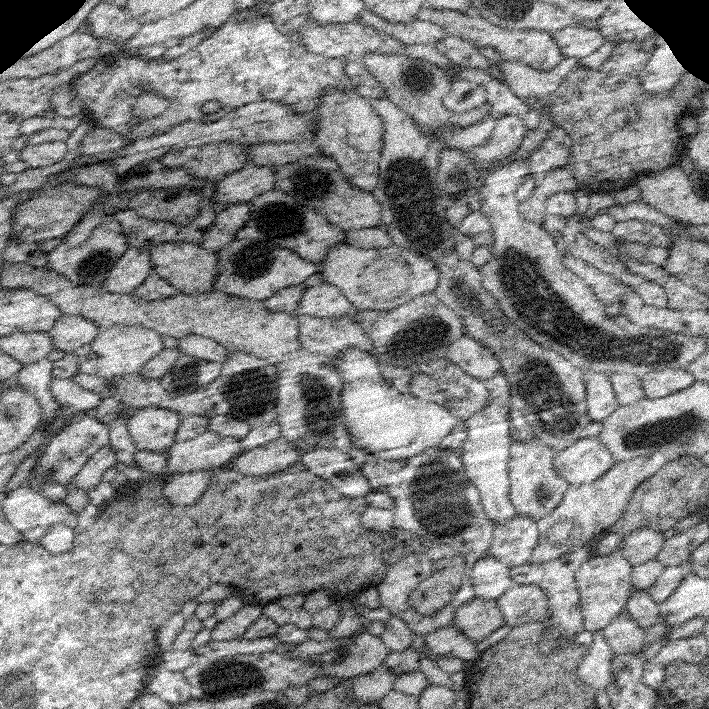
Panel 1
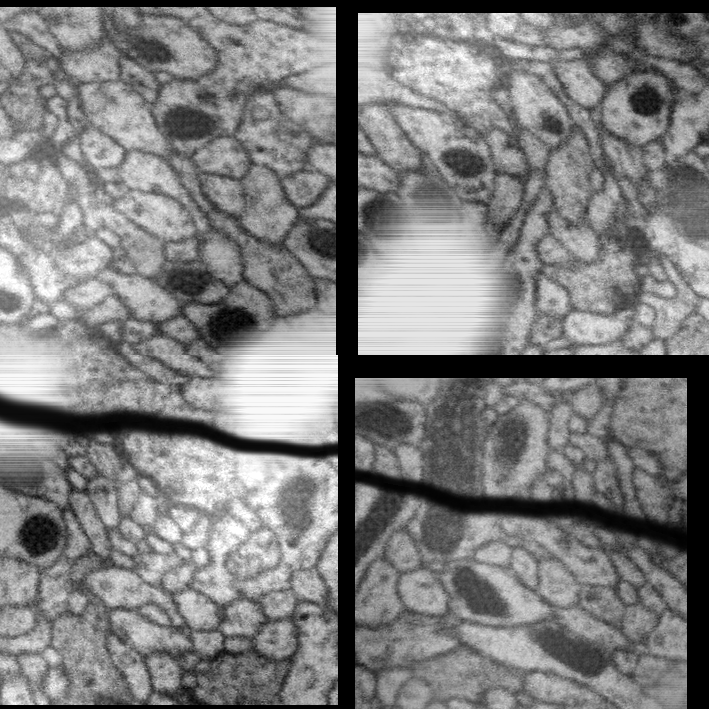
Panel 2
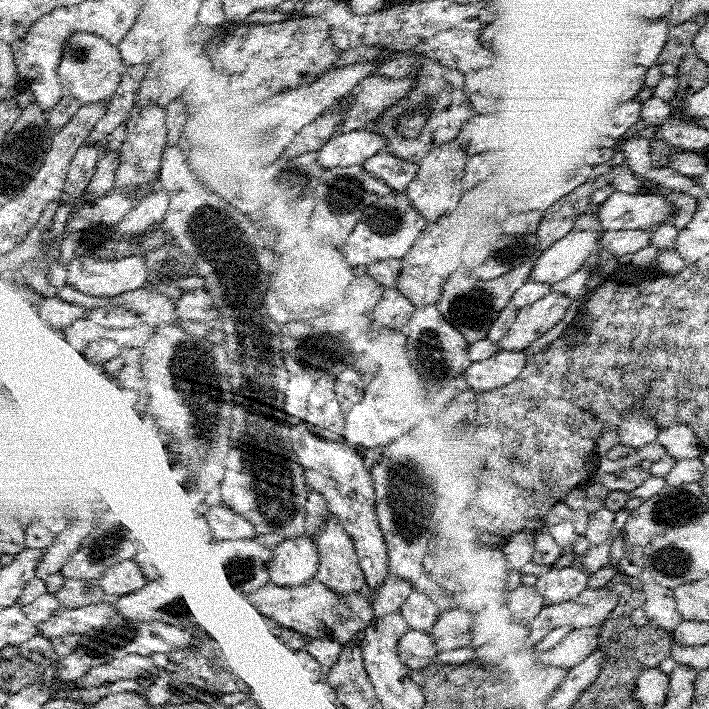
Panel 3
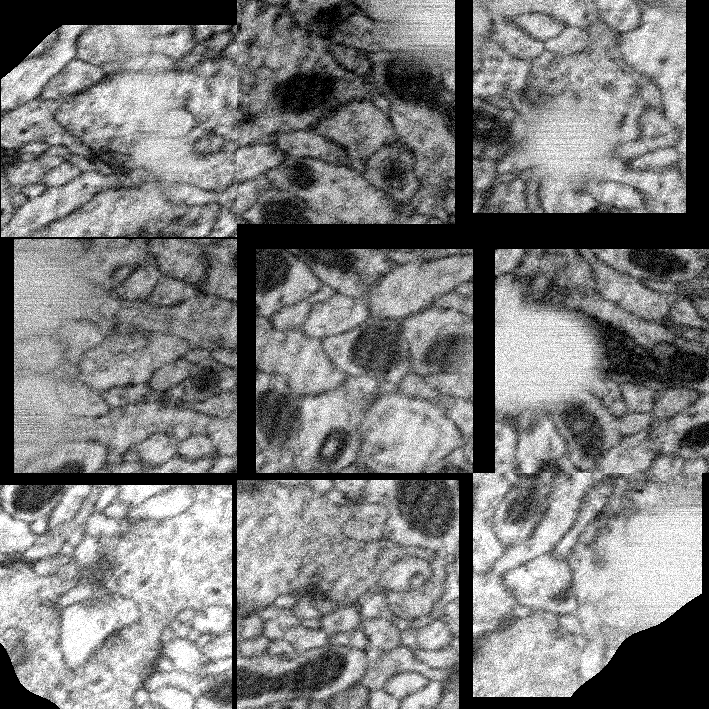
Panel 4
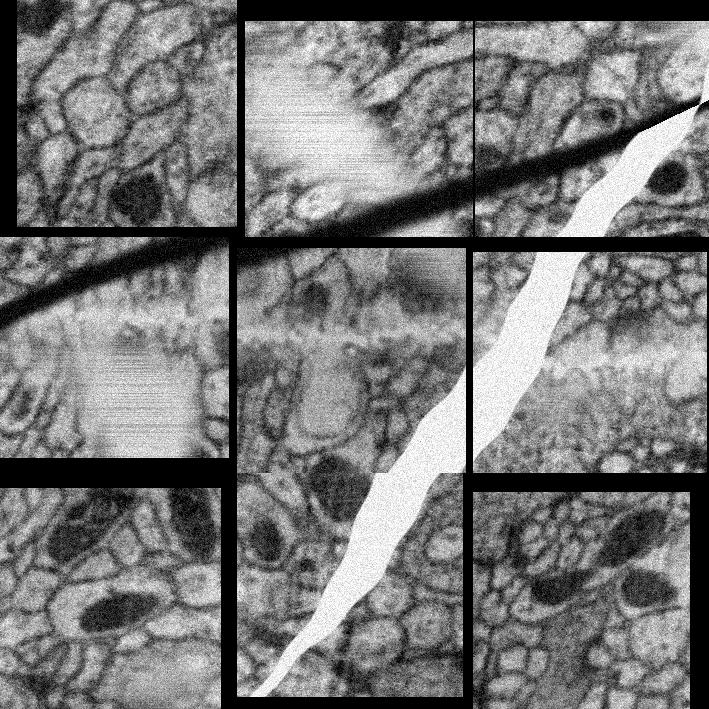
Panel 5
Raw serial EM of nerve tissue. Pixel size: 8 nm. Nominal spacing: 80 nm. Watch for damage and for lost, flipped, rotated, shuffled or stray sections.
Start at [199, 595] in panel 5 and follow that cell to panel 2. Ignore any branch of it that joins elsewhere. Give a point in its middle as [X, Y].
[420, 589]

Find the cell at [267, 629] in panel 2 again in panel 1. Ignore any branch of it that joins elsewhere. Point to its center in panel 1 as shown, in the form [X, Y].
[518, 604]

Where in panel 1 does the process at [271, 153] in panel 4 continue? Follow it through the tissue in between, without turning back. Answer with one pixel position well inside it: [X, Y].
[243, 186]

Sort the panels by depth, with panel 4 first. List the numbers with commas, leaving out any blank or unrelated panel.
4, 5, 1, 3, 2

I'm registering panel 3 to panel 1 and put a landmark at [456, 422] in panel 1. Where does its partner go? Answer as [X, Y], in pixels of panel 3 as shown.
[348, 442]

